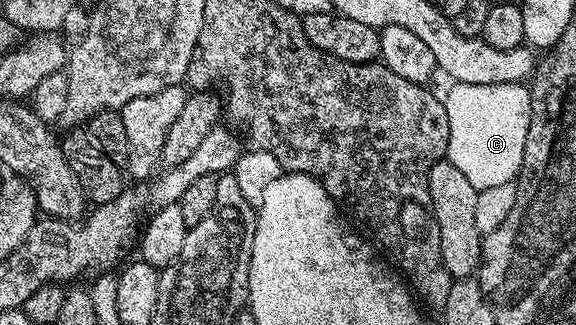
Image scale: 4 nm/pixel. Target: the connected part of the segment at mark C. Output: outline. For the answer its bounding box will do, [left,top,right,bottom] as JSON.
[443,83,531,191]

